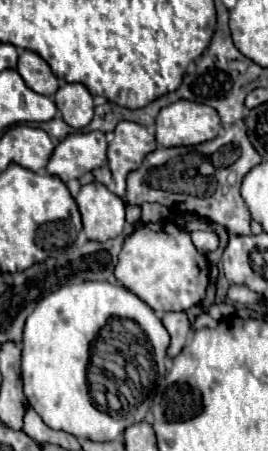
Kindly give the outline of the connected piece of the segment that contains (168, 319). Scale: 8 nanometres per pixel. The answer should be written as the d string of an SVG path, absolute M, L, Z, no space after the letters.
M168 311L168 313L164 313L162 323L166 325L166 329L168 329L170 337L172 337L168 357L176 357L182 351L182 347L186 345L188 337L190 337L188 315L184 311Z

